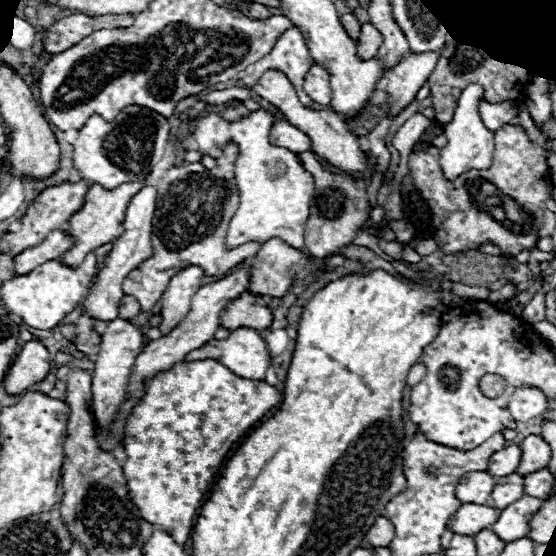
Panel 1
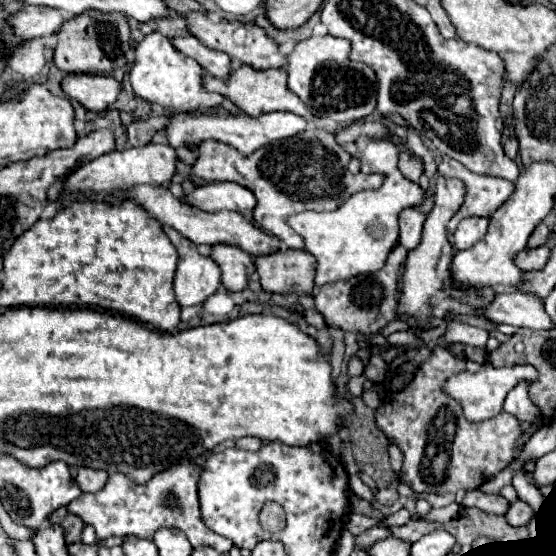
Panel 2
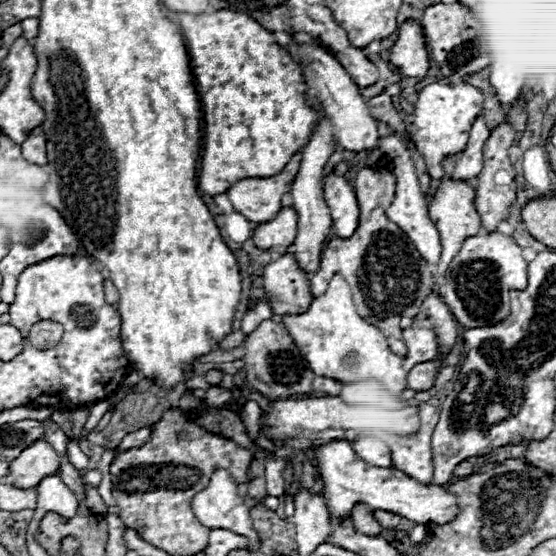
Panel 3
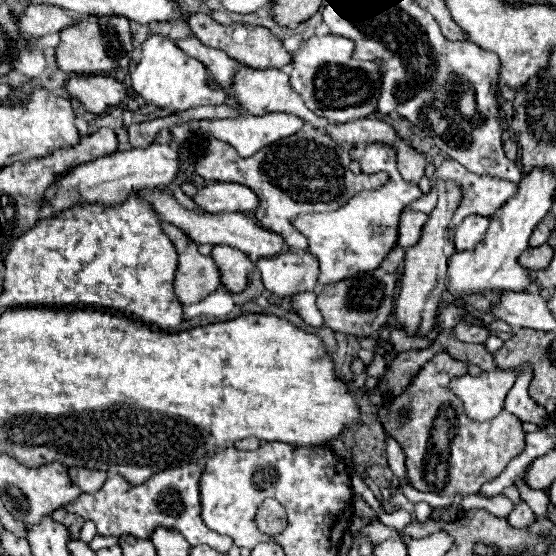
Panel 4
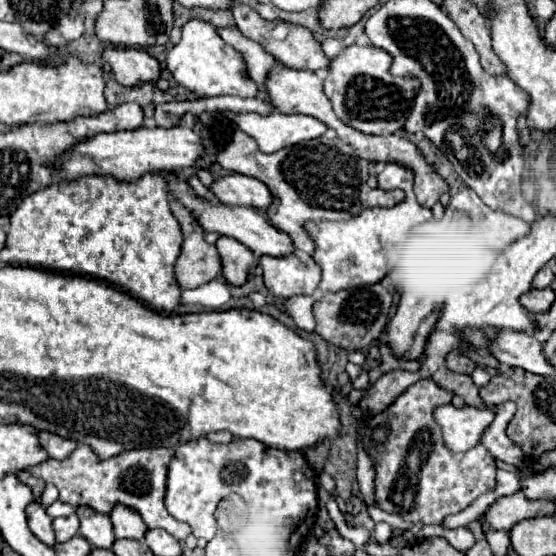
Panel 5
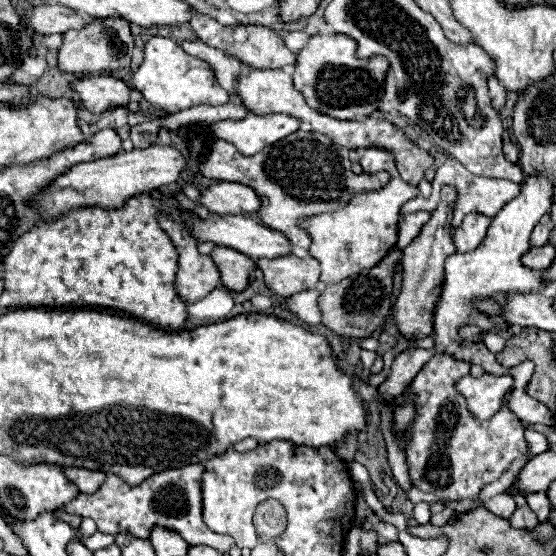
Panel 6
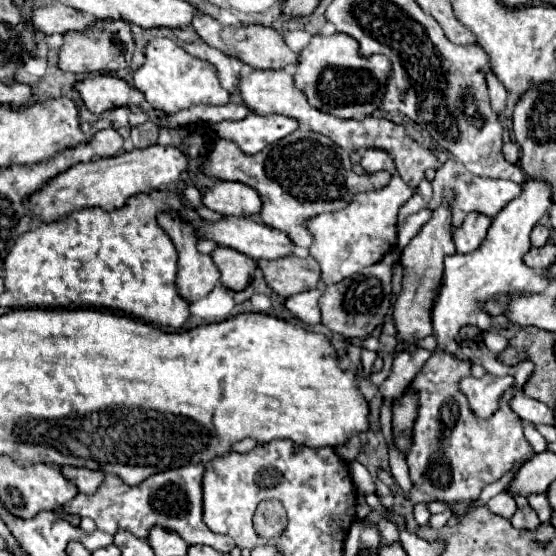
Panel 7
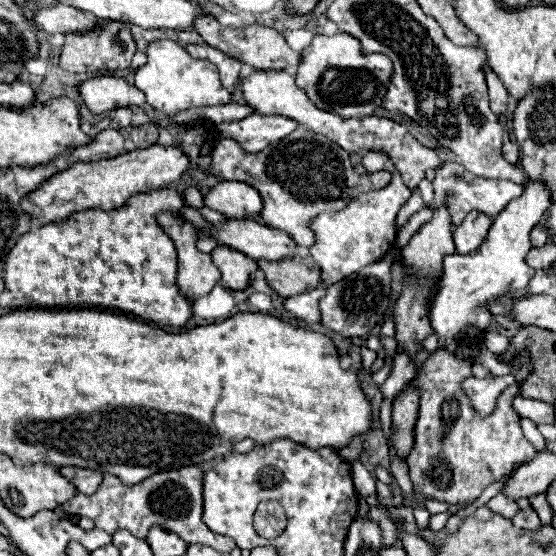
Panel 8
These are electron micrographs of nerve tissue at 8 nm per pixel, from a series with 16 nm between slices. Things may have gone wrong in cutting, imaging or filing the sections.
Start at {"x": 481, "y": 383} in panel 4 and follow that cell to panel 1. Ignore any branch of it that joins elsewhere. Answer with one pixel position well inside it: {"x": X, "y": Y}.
{"x": 470, "y": 144}

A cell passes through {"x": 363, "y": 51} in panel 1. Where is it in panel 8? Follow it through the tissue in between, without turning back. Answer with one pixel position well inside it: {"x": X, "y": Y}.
{"x": 542, "y": 258}

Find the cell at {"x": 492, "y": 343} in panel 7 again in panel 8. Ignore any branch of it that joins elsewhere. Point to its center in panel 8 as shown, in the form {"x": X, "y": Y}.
{"x": 497, "y": 343}

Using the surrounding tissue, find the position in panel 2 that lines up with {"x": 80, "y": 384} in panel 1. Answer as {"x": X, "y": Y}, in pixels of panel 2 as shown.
{"x": 98, "y": 144}

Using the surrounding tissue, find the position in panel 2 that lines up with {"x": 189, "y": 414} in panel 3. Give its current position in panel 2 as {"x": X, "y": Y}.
{"x": 386, "y": 399}

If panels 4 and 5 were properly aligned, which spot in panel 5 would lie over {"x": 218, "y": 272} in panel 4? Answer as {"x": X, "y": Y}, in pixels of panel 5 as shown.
{"x": 220, "y": 262}

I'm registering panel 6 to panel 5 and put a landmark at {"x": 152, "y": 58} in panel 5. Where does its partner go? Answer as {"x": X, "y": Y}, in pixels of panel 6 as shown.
{"x": 118, "y": 81}

